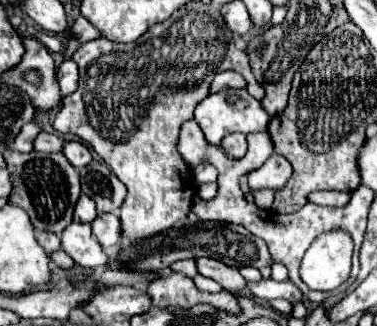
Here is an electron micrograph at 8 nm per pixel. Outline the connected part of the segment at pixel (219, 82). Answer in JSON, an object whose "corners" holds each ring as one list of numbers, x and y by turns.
{"corners":[[223,71,223,73,215,75,215,79,211,83,211,93,217,93,221,89,245,89,245,81,235,71]]}

